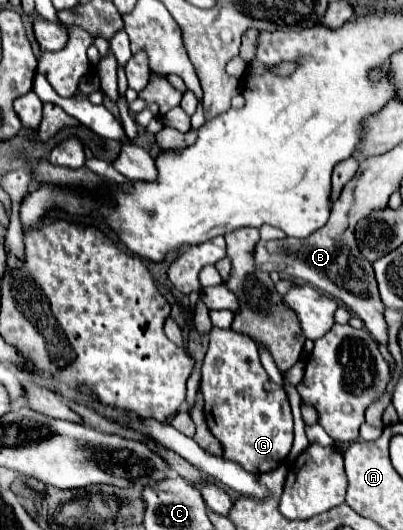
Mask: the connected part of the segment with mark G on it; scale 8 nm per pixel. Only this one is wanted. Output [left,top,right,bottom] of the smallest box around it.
[202,328,294,474]

